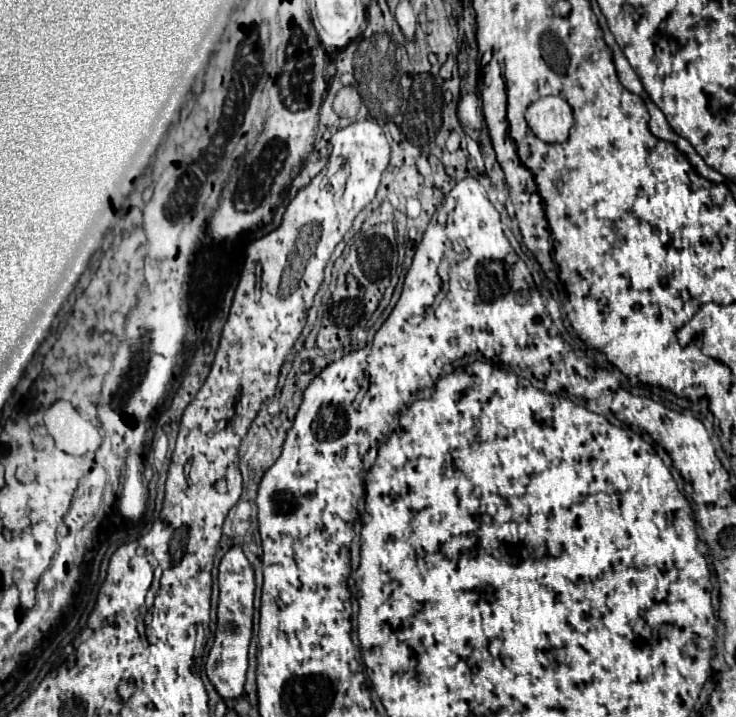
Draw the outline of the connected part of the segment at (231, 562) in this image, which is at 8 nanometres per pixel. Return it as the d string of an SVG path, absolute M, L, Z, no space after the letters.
M231 547L219 563L218 627L214 643L209 651L205 671L211 685L223 699L237 699L243 695L247 673L247 649L253 634L255 576L251 563L243 555L241 547Z

